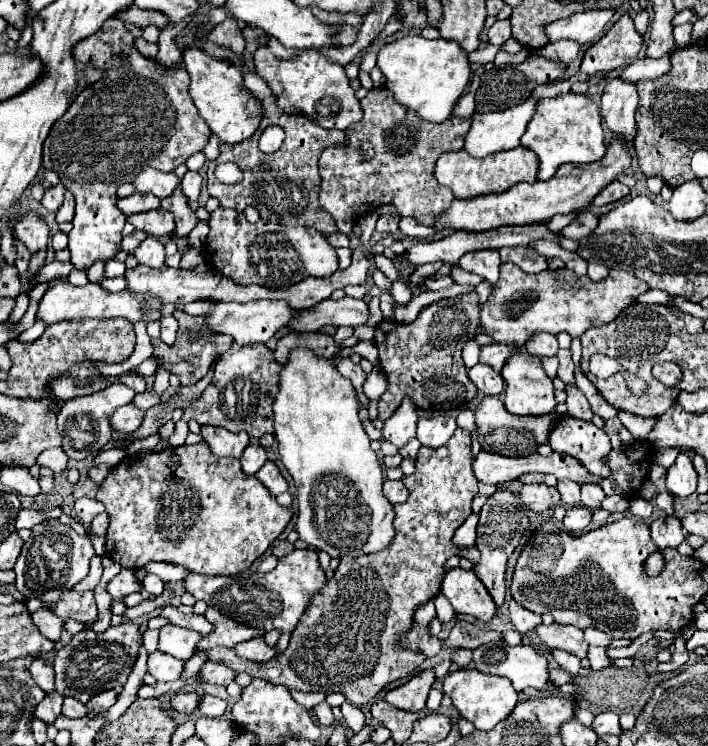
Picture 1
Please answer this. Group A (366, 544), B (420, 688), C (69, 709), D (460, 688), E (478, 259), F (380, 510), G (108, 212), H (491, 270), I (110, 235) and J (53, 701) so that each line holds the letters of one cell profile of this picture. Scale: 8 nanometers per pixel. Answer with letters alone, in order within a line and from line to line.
A F
B
C
D
E H
G I
J

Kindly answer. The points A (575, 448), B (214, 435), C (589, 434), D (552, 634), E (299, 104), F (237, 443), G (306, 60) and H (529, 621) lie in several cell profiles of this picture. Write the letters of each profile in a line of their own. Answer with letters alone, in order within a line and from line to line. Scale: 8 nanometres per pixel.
A C
B F
D
E G
H

